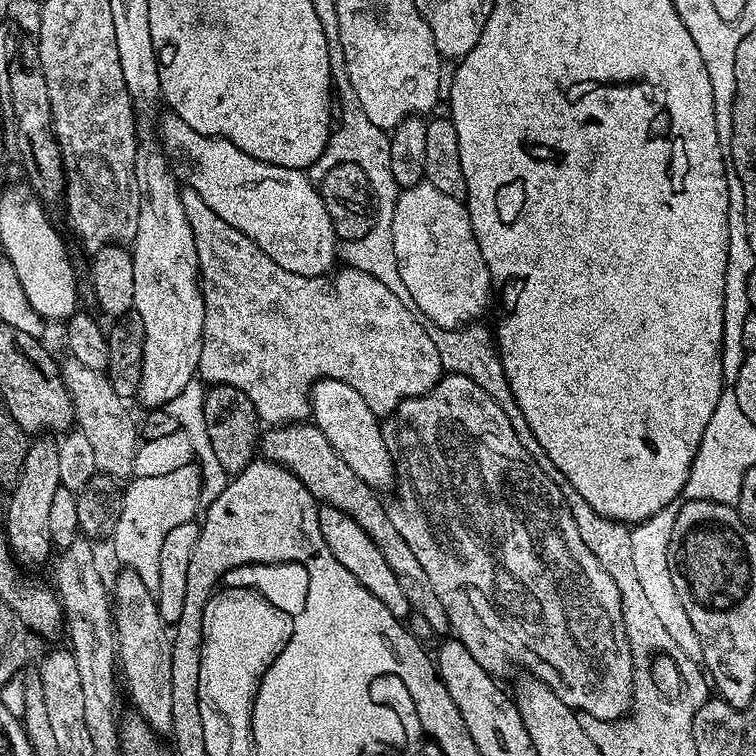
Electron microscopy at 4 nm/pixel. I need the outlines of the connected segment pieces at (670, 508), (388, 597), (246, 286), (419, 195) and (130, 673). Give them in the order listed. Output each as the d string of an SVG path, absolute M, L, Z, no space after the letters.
M667 504L658 514L654 514L648 520L632 528L630 547L634 558L634 567L642 585L642 591L647 595L656 616L662 622L662 627L670 633L670 639L681 648L686 658L700 662L703 661L702 642L698 639L698 633L694 631L694 625L682 607L682 601L678 599L678 590L674 590L674 578L670 578L670 562L668 561L668 543L670 534L674 530L674 518L676 517L677 505Z
M329 506L320 508L318 526L326 540L326 546L330 546L330 554L334 554L334 558L338 558L338 562L342 562L342 566L346 566L346 570L350 570L350 574L354 574L354 578L358 578L358 582L362 582L362 586L366 586L366 590L370 590L370 594L374 594L374 598L378 598L378 602L382 602L382 606L390 610L390 614L407 617L410 609L406 602L406 594L402 594L386 558L382 558L370 534L366 534L366 530L362 530L362 526L358 526L358 522L350 518L350 514Z
M181 187L180 198L182 202L182 214L186 214L186 222L190 222L190 230L194 234L194 246L198 250L198 262L200 263L200 278L204 289L204 341L202 342L202 358L200 359L199 379L205 385L224 385L226 387L237 387L246 394L254 404L254 409L261 421L268 426L279 426L281 424L298 424L307 421L312 415L312 385L318 380L337 380L346 382L346 386L354 386L362 398L366 398L366 406L377 418L388 416L402 403L415 396L426 394L445 375L442 366L442 358L438 358L438 346L434 346L430 334L422 330L422 322L418 322L416 312L412 308L402 306L402 298L393 294L389 287L382 285L370 272L363 272L357 268L341 267L331 274L323 276L303 276L294 274L290 270L282 270L270 254L266 254L242 230L234 230L230 222L222 222L202 197L189 188Z
M427 182L403 189L394 206L393 244L398 274L402 274L406 290L410 290L415 311L426 314L430 322L460 330L479 321L488 303L493 303L490 270L482 250L478 250L468 209L450 194L434 190Z
M120 570L116 576L114 623L118 668L122 673L123 687L124 684L128 687L131 707L151 726L153 732L171 733L171 660L174 644L168 641L169 629L160 616L154 593L142 586L142 578L138 578L138 574L127 570Z

